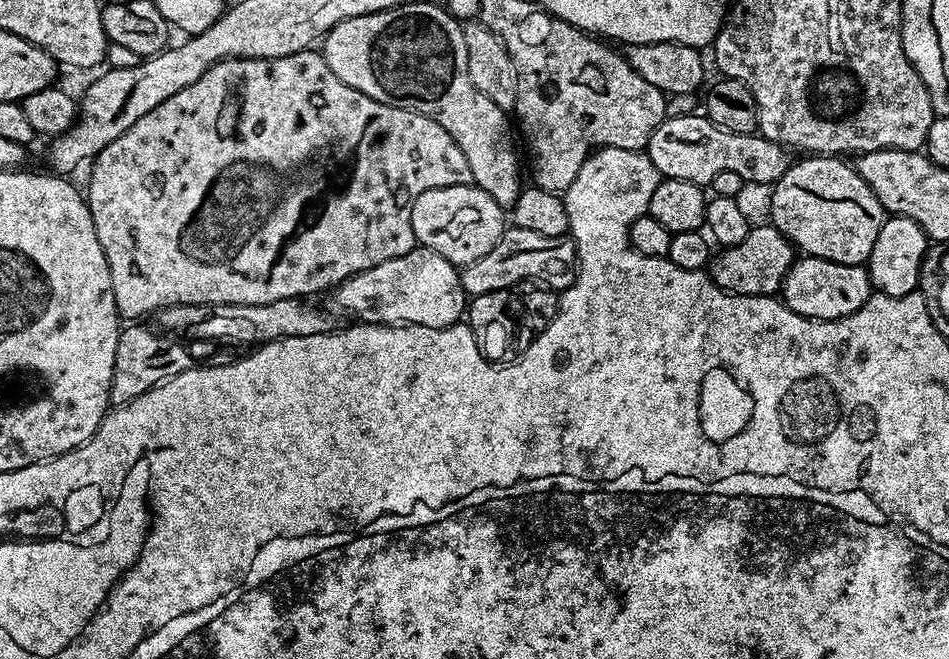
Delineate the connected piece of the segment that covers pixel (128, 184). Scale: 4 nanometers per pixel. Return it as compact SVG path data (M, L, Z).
M316 50L295 52L289 56L270 58L269 60L233 58L220 60L216 64L210 65L197 80L190 82L190 86L178 90L178 94L166 98L166 102L154 106L154 110L150 110L150 114L142 114L142 118L138 118L138 122L134 122L134 126L130 126L130 130L126 130L126 134L122 134L122 138L114 138L114 142L110 142L110 146L103 148L91 161L91 168L92 173L88 176L88 188L86 187L88 209L90 210L90 218L94 218L94 234L98 234L98 242L102 242L102 250L106 254L106 262L110 266L111 291L114 294L116 312L124 322L139 321L139 316L144 316L147 312L155 314L162 308L172 308L176 304L265 304L279 300L312 298L308 296L314 295L315 292L326 291L325 293L327 293L329 290L335 289L336 285L341 284L343 280L350 279L354 274L358 274L362 270L370 270L370 266L390 262L390 258L398 258L409 252L410 249L417 247L412 225L412 207L418 194L431 188L472 184L472 175L470 174L470 166L466 162L466 154L462 154L462 150L458 150L458 142L454 142L454 138L450 138L450 134L446 134L446 130L442 130L442 126L438 126L438 122L434 122L409 108L383 104L358 90L354 90L354 86L346 86L346 82L342 82L342 78L338 78L338 74L334 74L334 70L330 70L330 66L326 66L323 55Z

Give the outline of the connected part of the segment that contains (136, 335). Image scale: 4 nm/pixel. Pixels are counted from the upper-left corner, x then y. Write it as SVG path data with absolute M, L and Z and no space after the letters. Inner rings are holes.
M140 324L125 325L119 334L118 345L114 356L114 372L111 375L109 403L113 407L120 407L129 404L134 398L146 390L153 388L155 384L160 384L168 376L177 376L193 367L192 356L179 344L179 339L168 334L161 334L155 327L142 328ZM152 356L168 356L168 370Z

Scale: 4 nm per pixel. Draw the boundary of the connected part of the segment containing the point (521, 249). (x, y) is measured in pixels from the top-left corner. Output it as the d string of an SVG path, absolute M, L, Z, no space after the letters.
M508 226L489 252L460 268L460 281L469 297L512 290L515 284L523 285L525 282L551 282L563 290L576 281L577 263L576 243L567 235L547 236L534 234L534 230Z

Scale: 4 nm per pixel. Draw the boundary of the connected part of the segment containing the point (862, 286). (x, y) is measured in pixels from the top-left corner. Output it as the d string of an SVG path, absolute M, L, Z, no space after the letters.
M801 255L786 274L782 289L784 305L811 320L840 320L854 314L874 294L868 270L862 264L839 264L826 258Z

